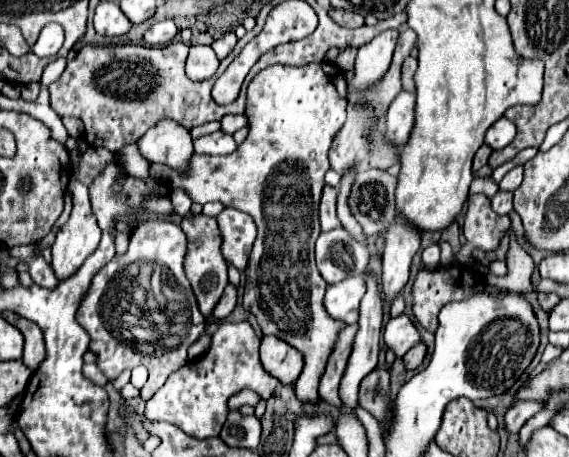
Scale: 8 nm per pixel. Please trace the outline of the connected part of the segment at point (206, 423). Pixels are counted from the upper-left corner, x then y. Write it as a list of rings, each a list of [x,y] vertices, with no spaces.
[[[248,321],[222,323],[212,335],[210,351],[186,363],[186,369],[178,369],[168,377],[168,381],[146,401],[146,417],[154,421],[170,421],[178,425],[186,435],[200,440],[220,435],[222,423],[226,421],[230,409],[228,399],[242,391],[252,389],[264,401],[268,401],[278,385],[278,381],[268,375],[258,359],[260,339],[256,337]]]

